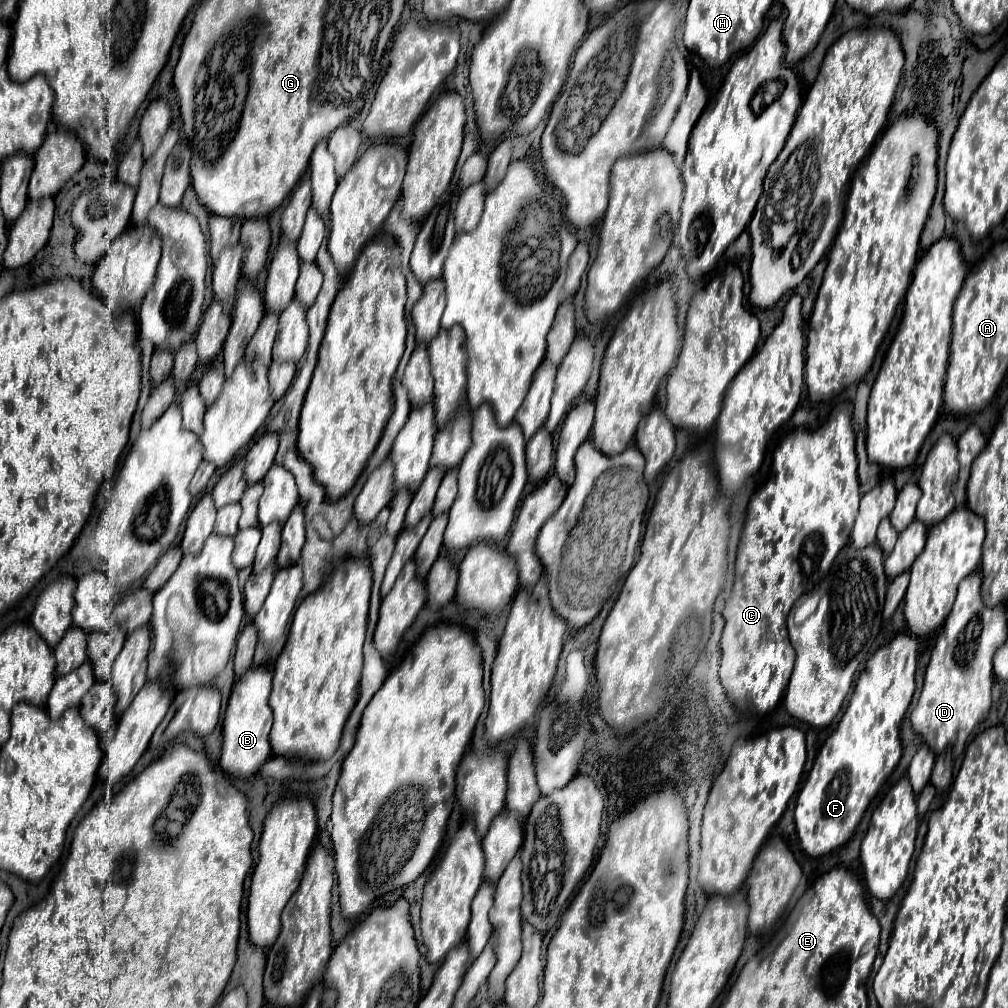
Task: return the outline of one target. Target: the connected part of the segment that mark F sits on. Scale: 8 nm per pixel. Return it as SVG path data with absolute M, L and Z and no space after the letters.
M908 633L880 647L860 671L850 705L836 731L822 745L796 799L794 823L800 847L810 857L826 855L848 843L872 797L902 757L900 721L914 695L918 641Z

